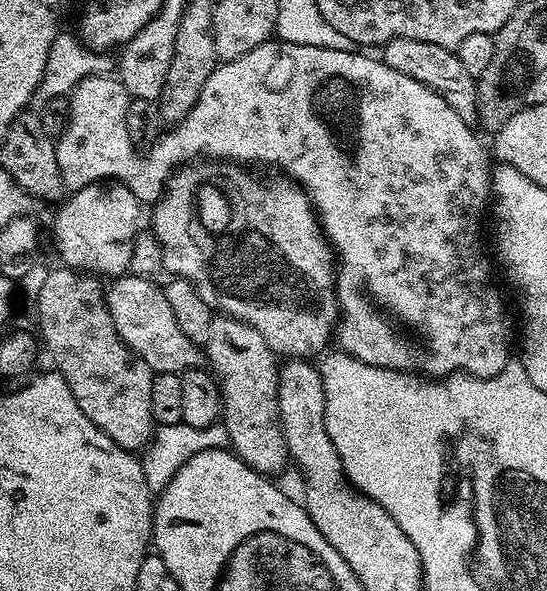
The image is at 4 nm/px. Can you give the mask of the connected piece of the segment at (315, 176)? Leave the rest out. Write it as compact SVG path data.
M281 40L261 42L252 52L244 52L231 62L215 65L212 76L208 76L208 84L204 84L195 106L178 125L171 125L145 151L141 158L139 151L129 138L126 127L126 113L130 95L127 94L117 77L106 74L90 74L69 94L70 111L63 132L56 138L56 164L60 168L63 187L73 192L84 189L94 183L105 183L117 180L138 197L142 204L153 204L162 197L166 181L179 166L197 159L199 155L206 160L229 160L239 164L263 162L266 166L279 166L285 177L295 181L310 198L320 219L321 229L328 239L329 245L336 251L336 258L342 261L346 269L346 278L339 277L336 282L336 305L340 317L336 323L337 349L350 354L364 364L372 364L388 370L404 370L430 380L445 378L448 374L472 374L476 378L496 376L511 361L510 354L510 318L506 315L506 306L502 303L502 294L494 287L490 279L490 262L482 251L482 242L478 233L482 230L482 213L487 213L490 198L491 163L486 163L486 154L473 134L471 123L460 117L434 90L421 86L412 76L404 76L404 72L396 72L396 68L388 68L381 57L369 58L366 52L330 51L328 48L305 46Z

